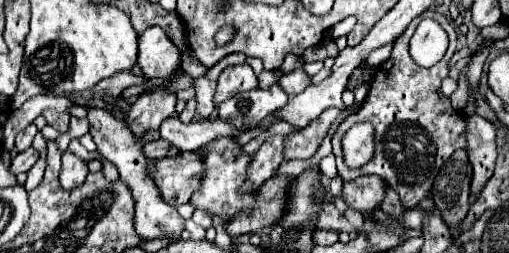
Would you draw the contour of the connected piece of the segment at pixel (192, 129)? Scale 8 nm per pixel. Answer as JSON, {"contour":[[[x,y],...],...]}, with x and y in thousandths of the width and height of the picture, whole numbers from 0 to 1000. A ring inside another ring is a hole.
{"contour":[[[326,466],[314,490],[314,538],[342,569],[346,585],[361,593],[389,593],[401,569],[413,569],[436,538],[464,538],[468,514],[456,482],[424,466],[424,474],[381,474],[373,490],[354,482],[350,466]]]}

